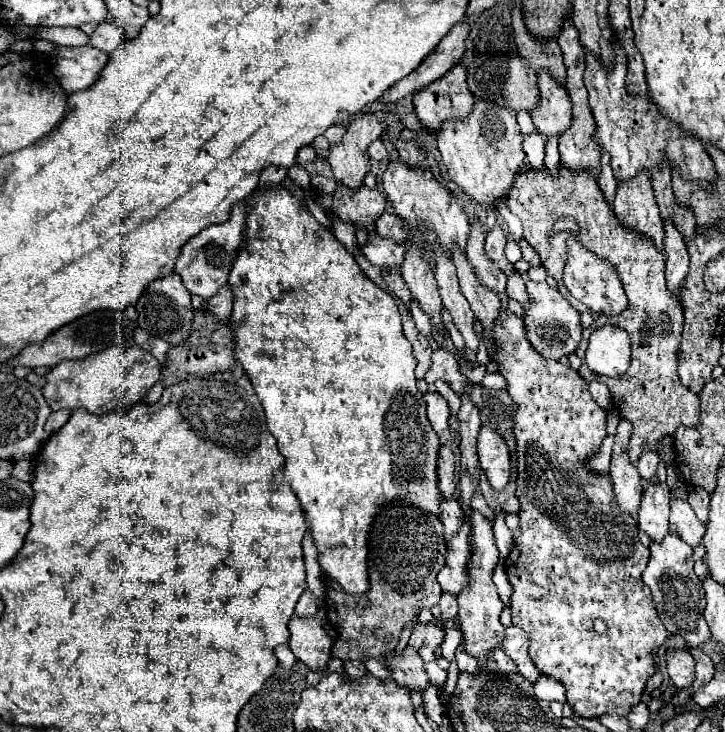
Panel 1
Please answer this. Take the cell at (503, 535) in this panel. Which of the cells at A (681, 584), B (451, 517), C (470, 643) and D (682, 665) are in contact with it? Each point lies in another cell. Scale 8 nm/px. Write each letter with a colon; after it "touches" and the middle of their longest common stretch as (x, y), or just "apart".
A: apart
B: apart
C: touches (495, 540)
D: apart

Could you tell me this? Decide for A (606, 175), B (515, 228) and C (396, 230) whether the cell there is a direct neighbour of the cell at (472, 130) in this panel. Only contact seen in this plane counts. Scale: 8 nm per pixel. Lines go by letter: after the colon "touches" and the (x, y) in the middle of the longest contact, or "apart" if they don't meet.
A: apart
B: touches (497, 201)
C: apart

